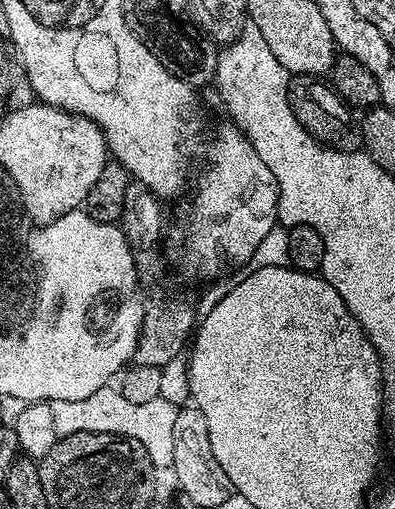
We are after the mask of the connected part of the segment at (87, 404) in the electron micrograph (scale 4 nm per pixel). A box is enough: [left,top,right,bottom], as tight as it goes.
[51,387,178,471]

